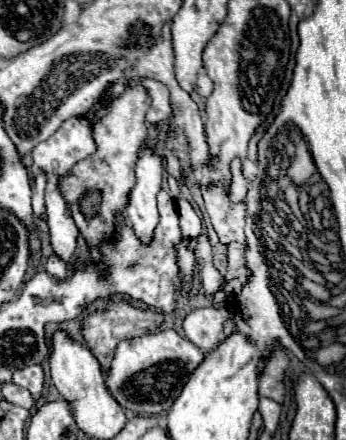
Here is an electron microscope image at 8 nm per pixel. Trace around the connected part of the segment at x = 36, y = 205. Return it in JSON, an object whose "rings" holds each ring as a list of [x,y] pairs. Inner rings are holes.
{"rings":[[[40,173],[36,179],[34,179],[34,195],[32,195],[32,209],[34,209],[34,215],[42,221],[46,221],[46,207],[44,207],[44,175]]]}

